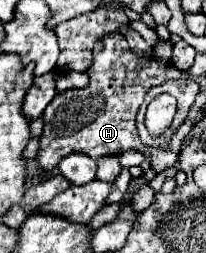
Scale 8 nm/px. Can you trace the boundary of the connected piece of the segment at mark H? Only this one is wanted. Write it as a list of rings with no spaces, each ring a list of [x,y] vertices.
[[[122,33],[102,37],[94,47],[94,63],[88,69],[90,85],[78,91],[64,91],[54,97],[54,101],[44,109],[44,129],[40,135],[40,149],[36,153],[38,169],[48,175],[60,163],[62,157],[72,151],[90,155],[92,159],[106,155],[122,155],[126,151],[140,151],[144,157],[152,159],[152,167],[160,173],[164,167],[174,167],[178,151],[148,147],[140,141],[136,131],[136,113],[144,95],[154,87],[170,79],[188,77],[188,73],[172,69],[160,63],[152,53],[140,57],[126,47],[126,37]]]

